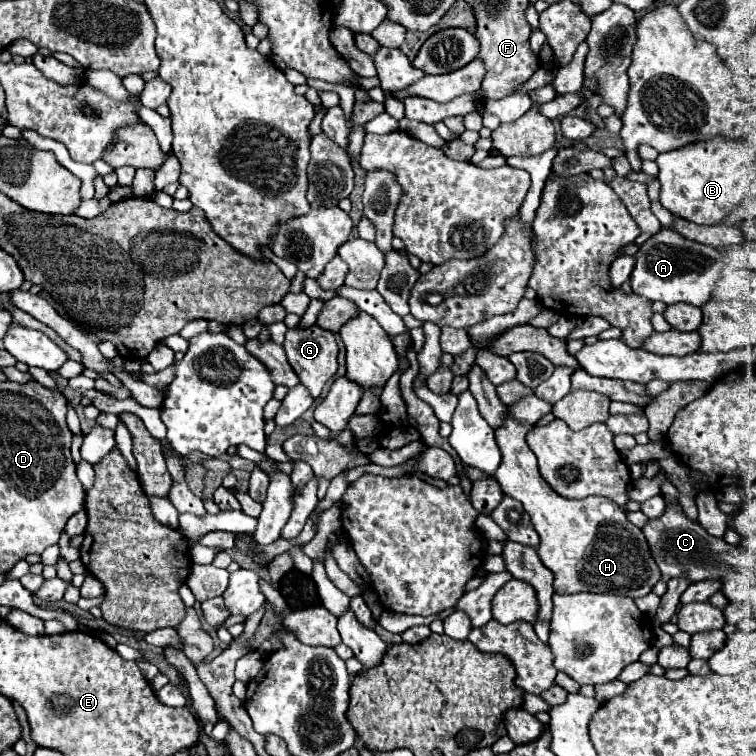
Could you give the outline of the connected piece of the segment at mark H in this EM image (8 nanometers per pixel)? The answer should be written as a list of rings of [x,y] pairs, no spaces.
[[[505,407],[503,425],[495,429],[495,439],[501,449],[501,463],[495,471],[495,479],[499,481],[503,493],[521,501],[525,511],[529,513],[533,527],[541,537],[541,545],[537,553],[543,565],[547,565],[547,569],[551,569],[555,575],[555,583],[553,583],[555,591],[557,593],[585,593],[585,591],[587,593],[617,593],[617,595],[629,595],[631,599],[647,595],[653,589],[653,585],[661,579],[661,573],[649,553],[649,547],[647,547],[645,535],[641,535],[641,529],[631,525],[625,519],[623,509],[619,509],[619,505],[615,505],[615,501],[611,499],[587,497],[587,499],[571,501],[571,499],[563,499],[561,495],[557,495],[539,475],[537,457],[533,455],[533,451],[529,449],[525,441],[525,435],[531,427],[533,427],[531,423],[517,421],[511,415],[509,407]]]

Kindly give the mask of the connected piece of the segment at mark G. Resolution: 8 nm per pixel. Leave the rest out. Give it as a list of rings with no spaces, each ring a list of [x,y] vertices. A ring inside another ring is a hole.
[[[311,325],[311,327],[305,327],[305,329],[293,327],[293,329],[287,331],[283,347],[285,347],[285,353],[287,353],[287,361],[293,367],[293,371],[297,373],[299,381],[311,391],[313,397],[319,397],[323,385],[337,371],[339,347],[337,347],[333,333],[327,331],[327,329],[321,329],[319,325]]]

